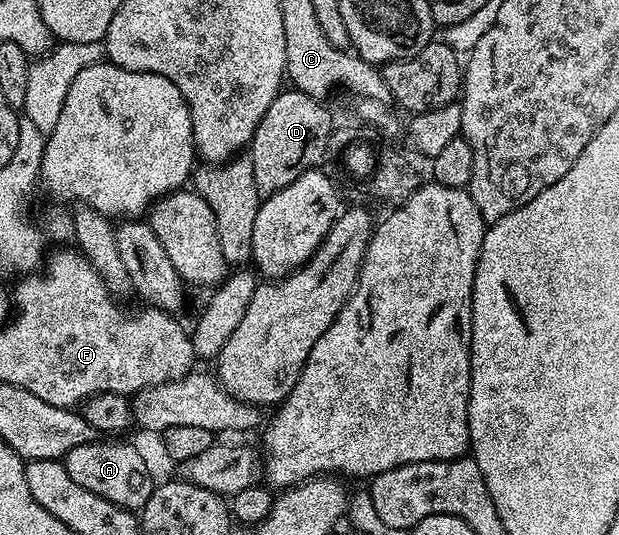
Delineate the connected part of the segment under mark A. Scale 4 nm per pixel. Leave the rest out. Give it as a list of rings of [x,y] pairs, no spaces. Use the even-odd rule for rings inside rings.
[[[96,438],[90,444],[73,446],[73,450],[69,450],[63,457],[63,465],[65,470],[69,470],[69,478],[85,486],[85,490],[93,490],[93,494],[122,508],[142,510],[145,502],[149,502],[157,480],[151,477],[151,468],[146,458],[133,445],[118,444],[115,440],[118,439]]]

